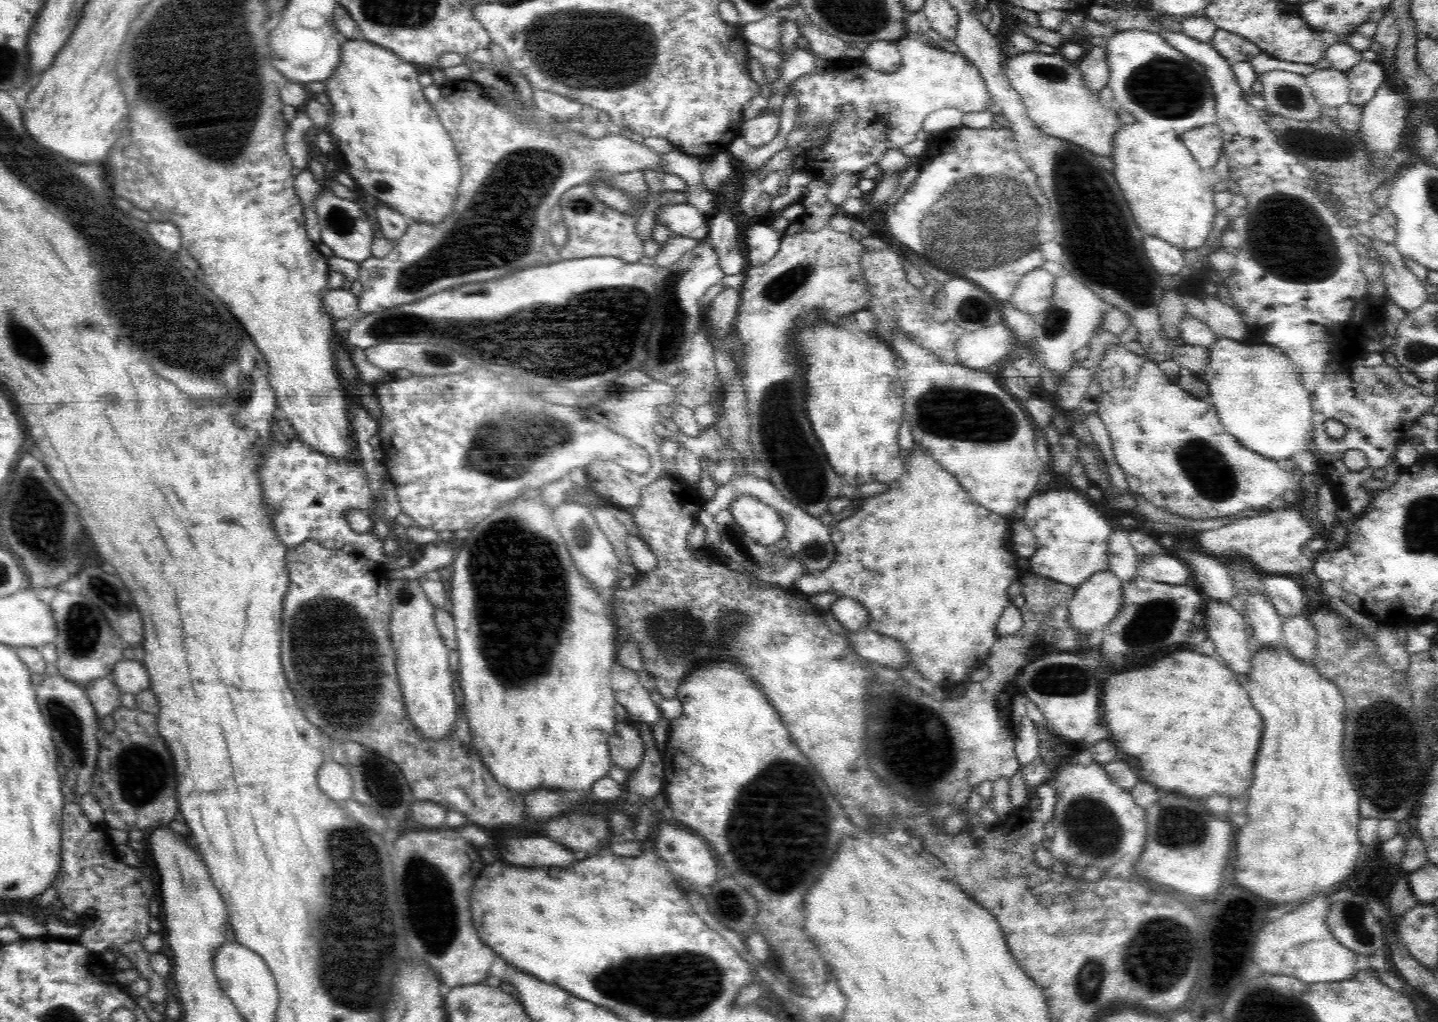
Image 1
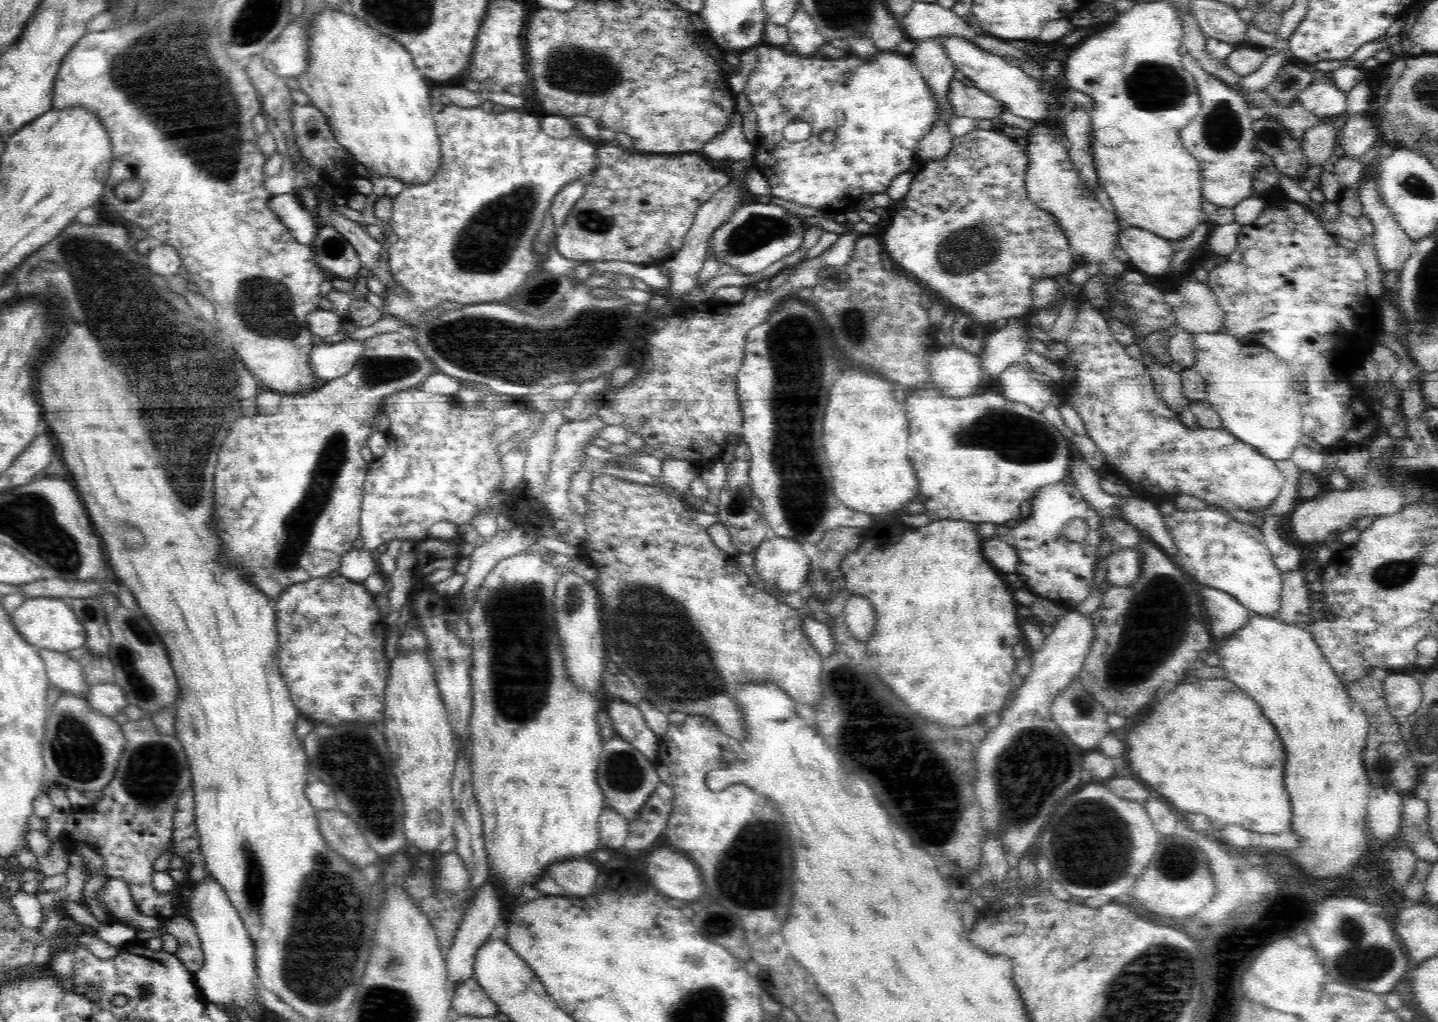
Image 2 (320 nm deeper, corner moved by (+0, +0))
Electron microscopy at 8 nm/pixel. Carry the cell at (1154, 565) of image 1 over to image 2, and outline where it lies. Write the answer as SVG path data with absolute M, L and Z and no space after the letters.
M1118 548L1106 560L1106 581L1110 587L1126 587L1138 580L1141 553L1133 548Z

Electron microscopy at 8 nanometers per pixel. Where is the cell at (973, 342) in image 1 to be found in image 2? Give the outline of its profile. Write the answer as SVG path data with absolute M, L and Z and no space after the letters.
M952 345L942 346L930 358L927 368L930 372L929 381L940 387L942 396L964 398L976 393L981 385L982 363L977 354Z

